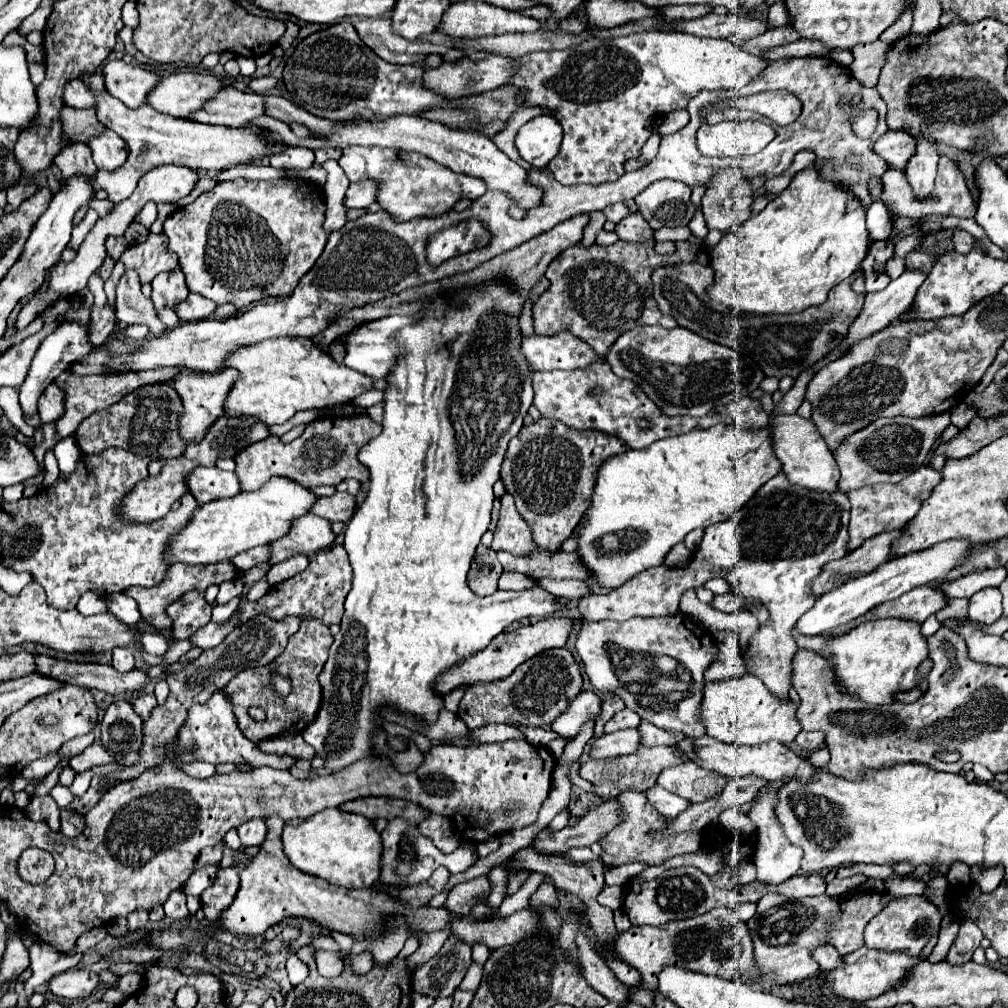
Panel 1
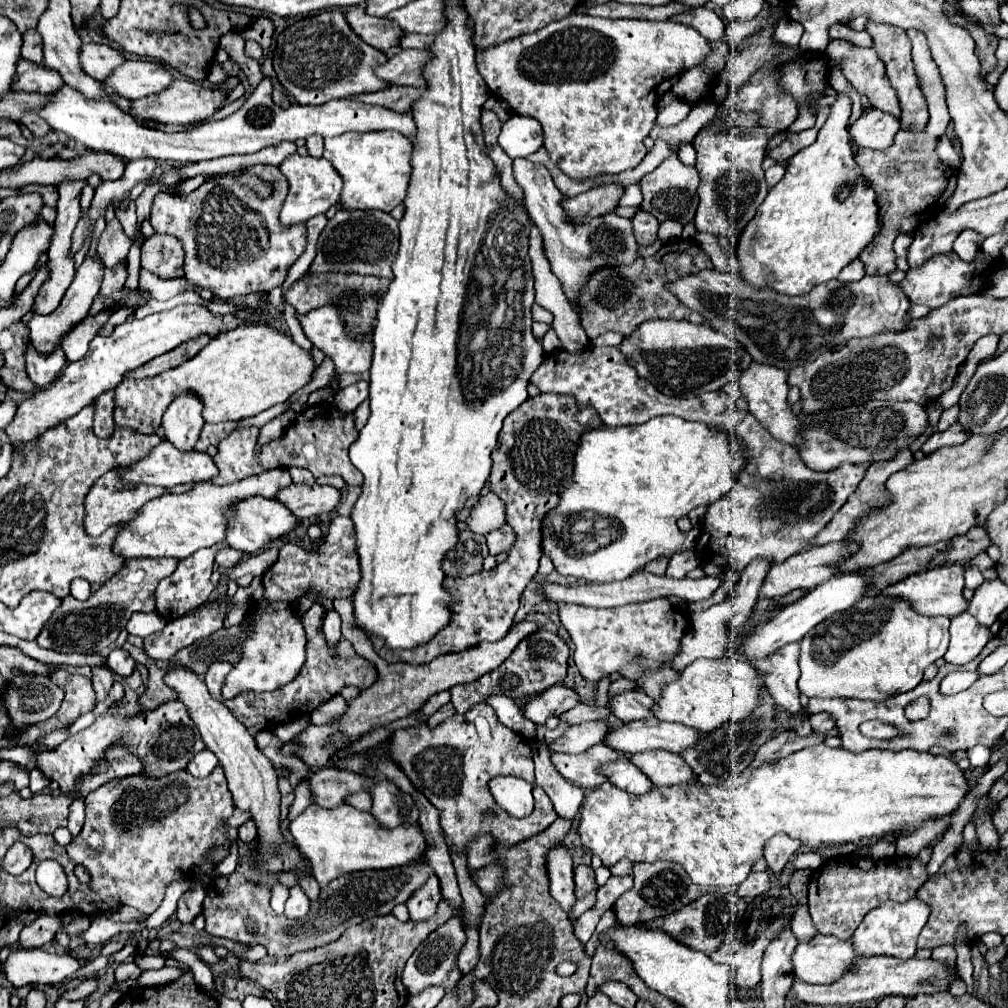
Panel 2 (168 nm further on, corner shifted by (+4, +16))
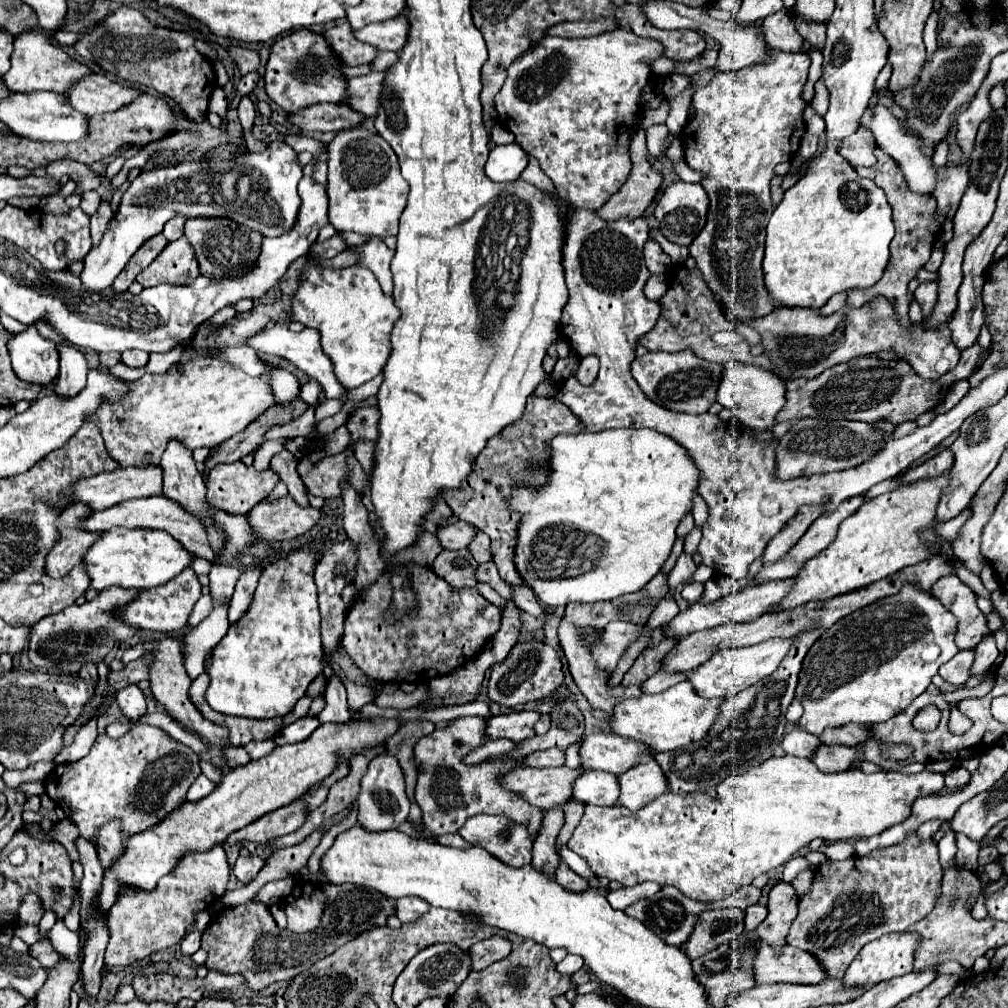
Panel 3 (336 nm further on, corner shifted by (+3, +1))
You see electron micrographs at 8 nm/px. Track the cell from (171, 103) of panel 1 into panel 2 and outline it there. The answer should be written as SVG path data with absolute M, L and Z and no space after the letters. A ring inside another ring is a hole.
M126 60L110 76L106 76L106 80L102 80L102 86L110 96L136 100L162 92L170 82L172 72L166 66L148 60Z

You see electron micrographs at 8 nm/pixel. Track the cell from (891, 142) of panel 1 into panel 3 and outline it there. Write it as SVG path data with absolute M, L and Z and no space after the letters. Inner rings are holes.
M859 127L855 135L849 135L841 141L841 155L853 165L853 167L873 167L877 163L875 157L877 141L873 133L867 127Z

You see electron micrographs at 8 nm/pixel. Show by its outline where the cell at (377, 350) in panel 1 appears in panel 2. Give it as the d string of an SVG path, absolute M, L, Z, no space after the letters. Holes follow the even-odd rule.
M322 306L322 308L316 308L312 312L306 312L306 314L296 314L300 326L302 326L302 332L304 336L316 346L320 348L326 356L332 358L334 362L334 368L336 368L336 374L346 374L346 372L352 372L352 374L360 374L360 372L366 372L370 370L370 356L372 356L372 342L368 340L352 340L346 330L342 328L342 314L338 312L338 308L332 308L332 306Z

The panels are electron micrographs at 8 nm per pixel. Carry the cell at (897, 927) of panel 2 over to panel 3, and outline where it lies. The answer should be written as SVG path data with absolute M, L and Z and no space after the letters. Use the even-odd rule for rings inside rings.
M887 933L881 939L875 939L871 943L867 943L859 955L855 957L855 961L849 965L843 981L847 985L875 985L887 979L893 979L897 975L905 975L913 971L913 953L919 947L919 935L917 933Z

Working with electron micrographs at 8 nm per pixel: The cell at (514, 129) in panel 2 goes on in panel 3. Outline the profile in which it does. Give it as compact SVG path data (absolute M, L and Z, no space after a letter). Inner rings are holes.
M509 143L509 145L495 145L489 153L489 161L485 165L487 177L499 183L515 181L521 177L529 163L527 151L519 143Z

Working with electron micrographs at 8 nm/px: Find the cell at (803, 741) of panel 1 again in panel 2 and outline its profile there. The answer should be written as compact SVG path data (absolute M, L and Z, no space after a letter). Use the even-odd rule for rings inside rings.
M826 712L812 714L810 722L812 722L812 730L814 732L830 732L832 728L836 728L836 720L830 714L826 714Z

